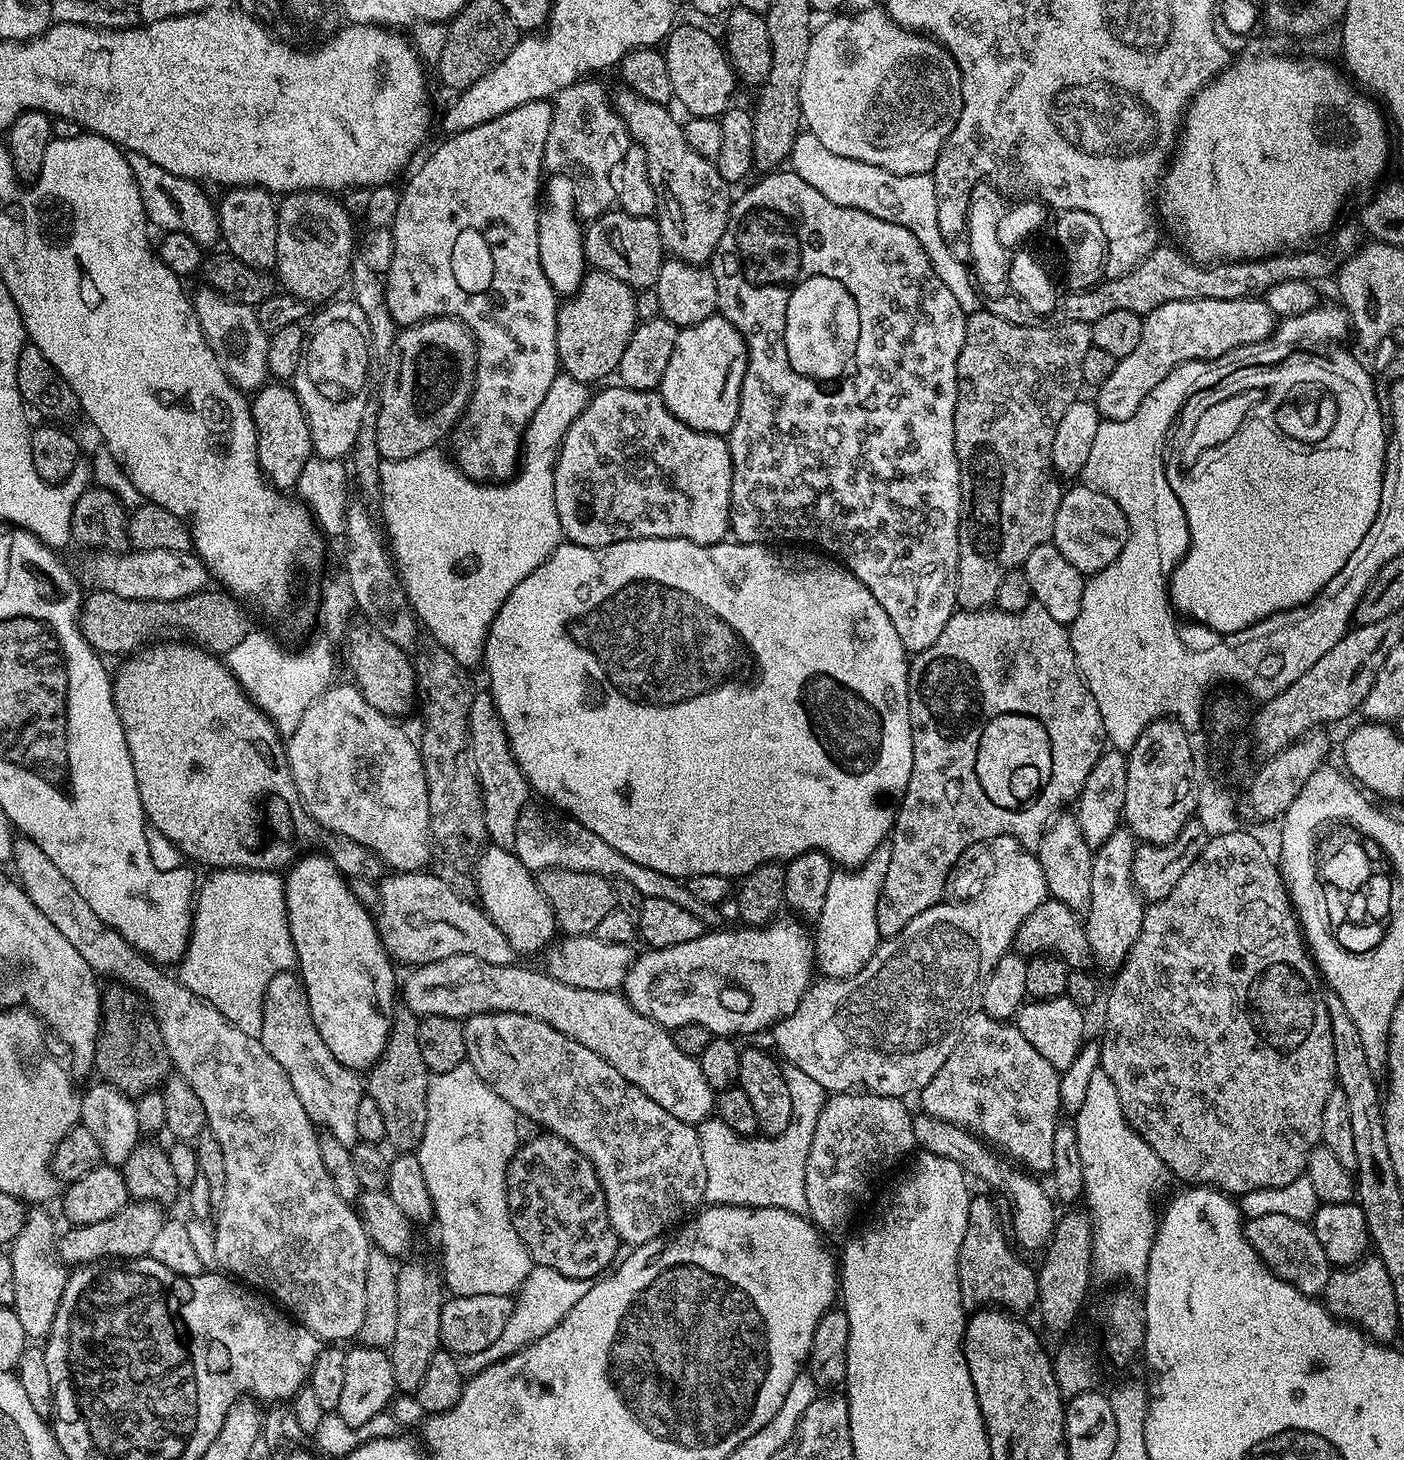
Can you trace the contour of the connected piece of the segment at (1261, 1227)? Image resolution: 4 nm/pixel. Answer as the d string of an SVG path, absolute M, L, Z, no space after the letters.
M1262 1214L1262 1218L1245 1219L1243 1226L1250 1246L1274 1275L1295 1284L1307 1296L1316 1298L1323 1293L1334 1265L1326 1258L1326 1250L1322 1250L1322 1242L1313 1234L1311 1223L1286 1218L1286 1214Z

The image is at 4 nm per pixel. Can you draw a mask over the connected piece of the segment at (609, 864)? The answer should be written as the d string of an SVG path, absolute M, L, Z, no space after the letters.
M529 806L522 810L518 818L518 838L514 838L514 851L516 857L533 874L544 872L547 868L565 868L571 872L597 872L600 876L609 878L622 878L631 882L643 894L644 898L663 898L678 906L689 910L696 918L705 924L705 927L714 928L720 923L720 910L715 905L706 904L694 897L688 886L675 876L662 874L648 866L638 866L638 862L630 862L610 842L598 838L594 830L586 830L582 822L569 816L552 806L535 808Z

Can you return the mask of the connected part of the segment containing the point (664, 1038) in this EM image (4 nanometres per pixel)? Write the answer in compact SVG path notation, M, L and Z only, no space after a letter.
M451 956L438 962L422 964L411 969L408 977L402 980L402 1004L407 1011L421 1018L426 1016L449 1016L463 1021L469 1016L477 1016L483 1012L509 1012L522 1014L526 1018L538 1018L538 1022L546 1022L546 1026L554 1026L566 1038L574 1042L582 1042L586 1050L594 1050L598 1058L606 1058L626 1082L634 1082L638 1090L649 1095L667 1113L681 1119L683 1123L699 1126L709 1119L714 1112L714 1089L706 1082L706 1074L702 1074L699 1059L682 1054L678 1046L674 1046L671 1031L655 1024L650 1018L638 1014L634 1006L624 999L619 991L603 992L602 990L582 990L578 986L566 986L566 982L558 982L547 971L535 972L532 968L520 968L515 964L491 964L482 962L473 956Z

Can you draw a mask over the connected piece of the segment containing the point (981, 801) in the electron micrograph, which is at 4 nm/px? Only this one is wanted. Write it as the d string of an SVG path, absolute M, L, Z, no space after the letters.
M1035 602L1026 605L1020 612L1004 612L995 606L953 612L950 622L946 622L946 630L938 634L938 642L934 642L934 646L926 646L926 650L911 657L908 665L908 709L914 758L910 782L904 787L904 796L896 810L896 821L892 824L890 867L886 869L886 882L882 882L878 898L878 930L884 938L897 936L910 921L922 914L922 910L930 910L930 906L945 899L944 887L949 887L950 873L956 866L957 858L969 845L995 836L1012 836L1025 848L1035 849L1048 825L1063 809L1060 807L1068 803L1071 805L1079 797L1086 782L1086 774L1094 770L1094 762L1098 762L1098 758L1106 751L1102 714L1098 714L1098 702L1094 702L1094 694L1090 694L1079 668L1076 667L1069 629Z

